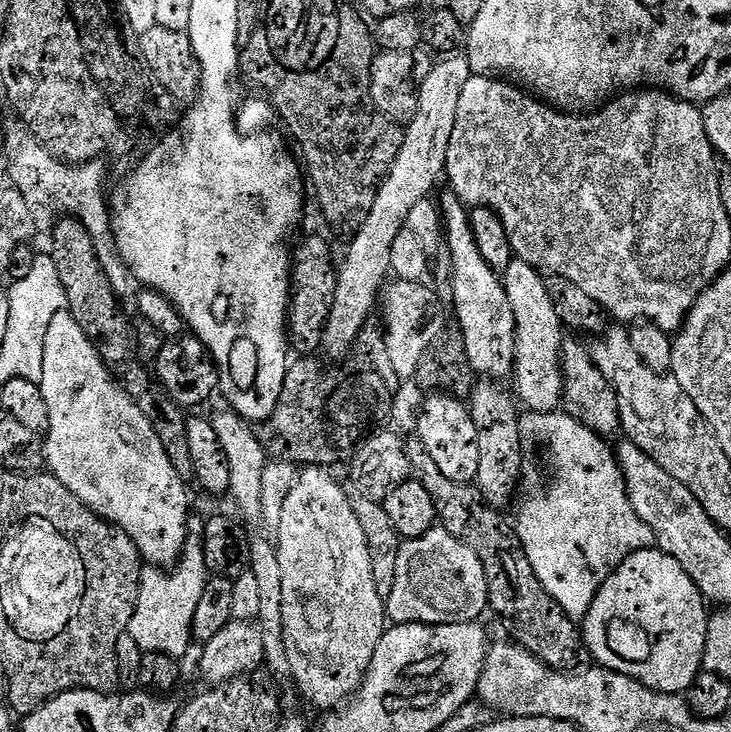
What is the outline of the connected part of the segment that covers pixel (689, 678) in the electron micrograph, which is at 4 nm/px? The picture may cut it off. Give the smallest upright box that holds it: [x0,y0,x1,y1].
[582,546,710,694]

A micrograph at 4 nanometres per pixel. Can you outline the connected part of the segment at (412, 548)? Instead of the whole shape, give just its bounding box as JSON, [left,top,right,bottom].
[386,526,489,624]

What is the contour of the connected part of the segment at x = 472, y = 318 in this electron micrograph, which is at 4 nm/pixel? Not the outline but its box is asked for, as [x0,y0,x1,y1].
[452,235,516,378]

